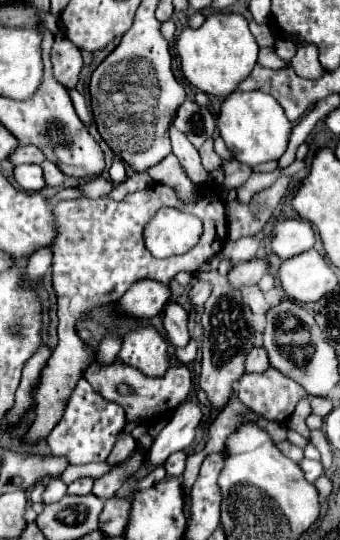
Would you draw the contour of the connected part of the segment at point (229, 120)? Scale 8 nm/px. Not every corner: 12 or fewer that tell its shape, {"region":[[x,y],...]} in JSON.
{"region":[[261,90],[223,100],[217,128],[239,162],[283,156],[293,126]]}

